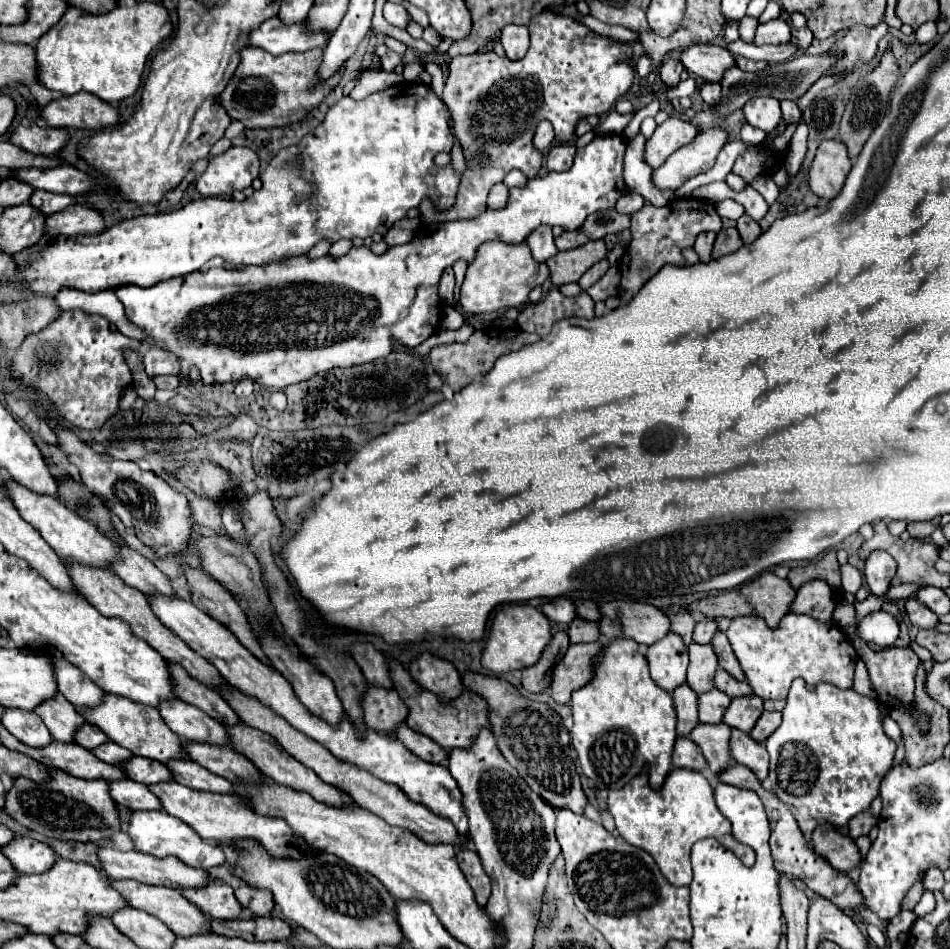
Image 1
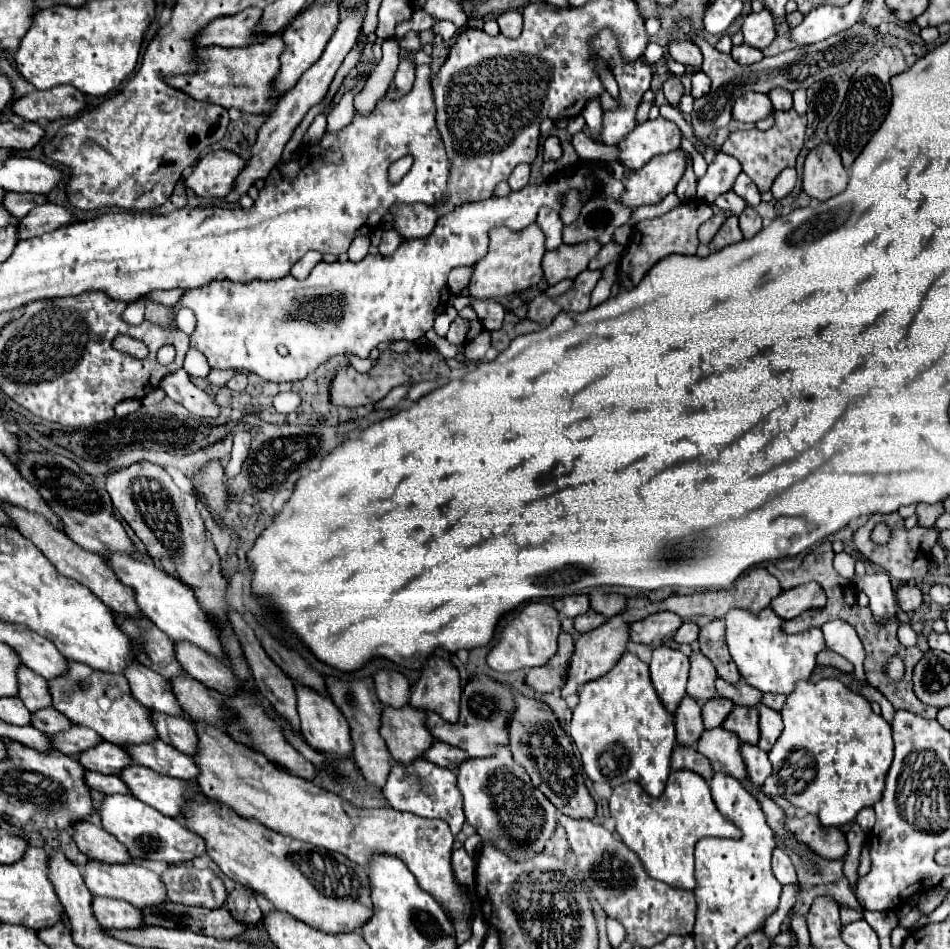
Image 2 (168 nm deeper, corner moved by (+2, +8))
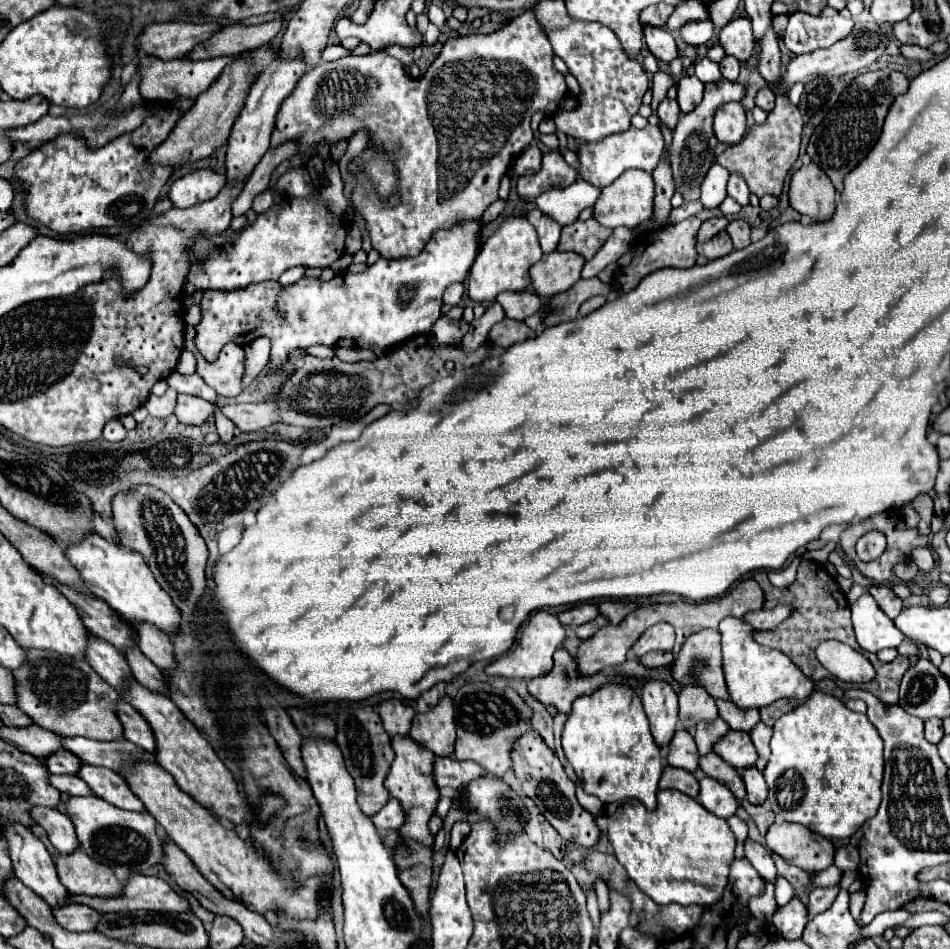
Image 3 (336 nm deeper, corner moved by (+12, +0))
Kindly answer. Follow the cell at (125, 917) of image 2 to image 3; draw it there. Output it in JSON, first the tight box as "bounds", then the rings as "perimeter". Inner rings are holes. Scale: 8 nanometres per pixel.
{"bounds":[53,904,103,932],"perimeter":[[[65,904],[53,912],[57,922],[71,932],[91,932],[103,918],[101,912],[85,904]]]}

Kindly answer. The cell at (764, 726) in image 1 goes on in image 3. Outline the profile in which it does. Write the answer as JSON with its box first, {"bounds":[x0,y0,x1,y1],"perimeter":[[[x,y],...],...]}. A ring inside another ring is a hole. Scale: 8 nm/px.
{"bounds":[749,722,773,770],"perimeter":[[[759,722],[759,724],[753,726],[753,730],[751,730],[749,734],[751,734],[751,740],[753,740],[753,744],[755,744],[755,748],[757,748],[757,754],[759,754],[755,766],[757,766],[759,770],[763,770],[765,764],[769,762],[769,740],[771,740],[773,730],[771,730],[771,726]]]}

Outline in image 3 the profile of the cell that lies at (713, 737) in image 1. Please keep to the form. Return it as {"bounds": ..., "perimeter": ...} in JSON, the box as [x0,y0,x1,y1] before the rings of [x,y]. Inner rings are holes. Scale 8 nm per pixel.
{"bounds":[699,752,745,800],"perimeter":[[[709,752],[699,758],[699,770],[705,772],[709,778],[715,778],[717,782],[725,784],[735,794],[737,800],[745,798],[745,784],[741,780],[741,774],[715,752]]]}

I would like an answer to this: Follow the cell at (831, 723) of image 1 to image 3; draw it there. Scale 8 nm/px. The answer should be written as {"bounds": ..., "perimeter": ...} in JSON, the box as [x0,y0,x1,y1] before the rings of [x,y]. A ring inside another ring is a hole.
{"bounds":[763,690,883,838],"perimeter":[[[817,690],[807,702],[783,714],[779,722],[773,724],[771,758],[763,776],[769,784],[767,800],[777,816],[803,824],[825,838],[847,838],[855,834],[867,818],[877,814],[883,780],[883,740],[865,714],[853,712],[839,698]]]}

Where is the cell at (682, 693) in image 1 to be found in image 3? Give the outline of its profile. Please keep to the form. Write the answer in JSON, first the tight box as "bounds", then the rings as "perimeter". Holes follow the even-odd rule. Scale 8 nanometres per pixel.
{"bounds":[667,730,697,772],"perimeter":[[[677,730],[671,744],[669,744],[669,754],[667,754],[667,764],[671,766],[683,766],[685,770],[695,772],[697,770],[697,746],[693,736],[687,730]]]}

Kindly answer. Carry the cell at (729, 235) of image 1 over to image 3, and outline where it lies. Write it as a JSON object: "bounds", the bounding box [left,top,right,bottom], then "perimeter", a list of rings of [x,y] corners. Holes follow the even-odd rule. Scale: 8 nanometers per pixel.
{"bounds":[697,230,733,260],"perimeter":[[[723,230],[715,238],[711,238],[709,242],[697,244],[697,252],[707,256],[709,260],[715,260],[715,258],[721,258],[721,256],[727,256],[729,252],[733,252],[733,244],[731,244],[729,234]]]}

